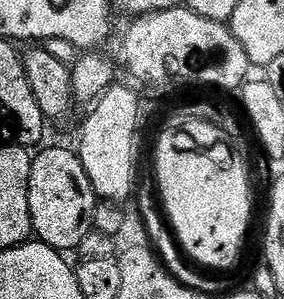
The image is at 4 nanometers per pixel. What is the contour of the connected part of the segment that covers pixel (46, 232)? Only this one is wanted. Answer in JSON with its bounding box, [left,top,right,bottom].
[28,147,98,253]

